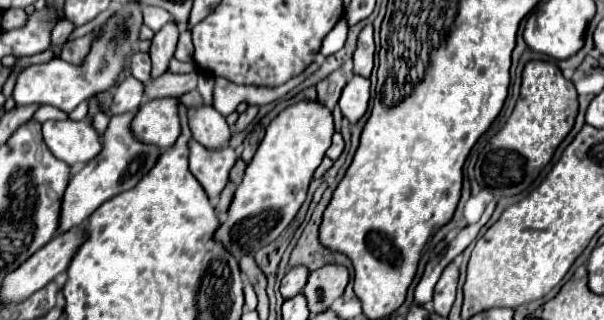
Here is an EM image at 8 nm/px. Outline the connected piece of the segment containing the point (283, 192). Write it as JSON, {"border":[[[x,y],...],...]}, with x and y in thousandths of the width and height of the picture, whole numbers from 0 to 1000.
{"border":[[[526,309],[493,316],[464,347],[447,378],[421,497],[407,522],[404,566],[391,591],[374,691],[358,722],[358,747],[381,791],[424,791],[437,766],[450,759],[477,709],[507,622],[517,547],[546,459],[550,422],[550,347],[530,328]]]}

